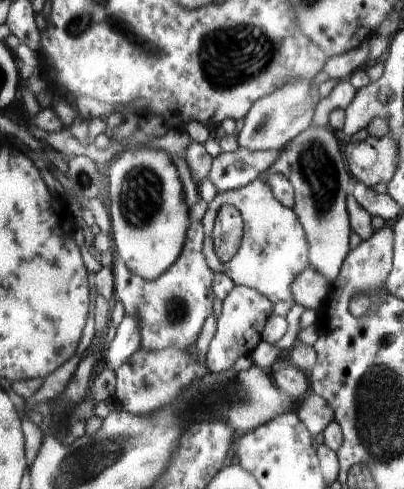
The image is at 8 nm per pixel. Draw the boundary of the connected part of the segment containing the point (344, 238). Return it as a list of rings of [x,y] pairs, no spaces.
[[[310,127],[300,133],[298,139],[292,139],[278,157],[278,171],[288,177],[296,189],[296,207],[294,211],[302,219],[310,239],[310,267],[324,273],[332,283],[342,275],[342,267],[352,251],[354,227],[350,221],[350,191],[358,183],[348,169],[346,155],[340,151],[340,143],[334,137],[330,127]]]

